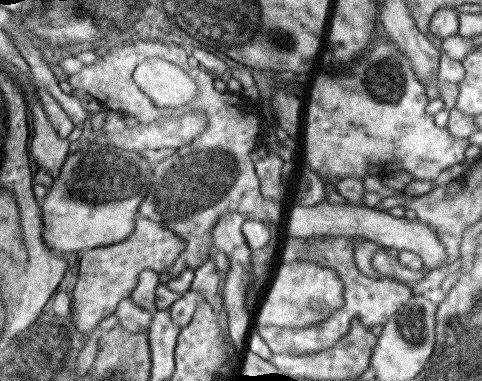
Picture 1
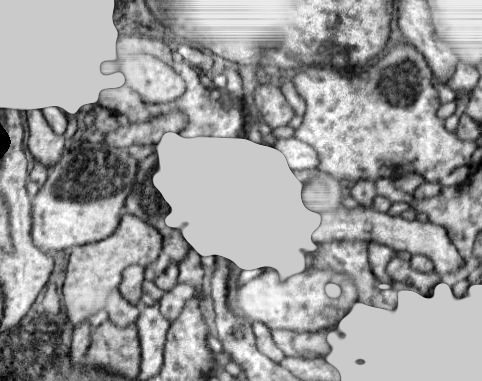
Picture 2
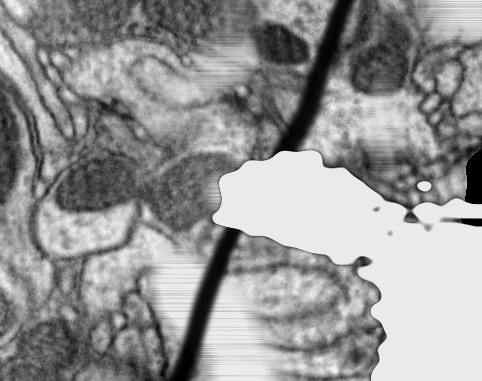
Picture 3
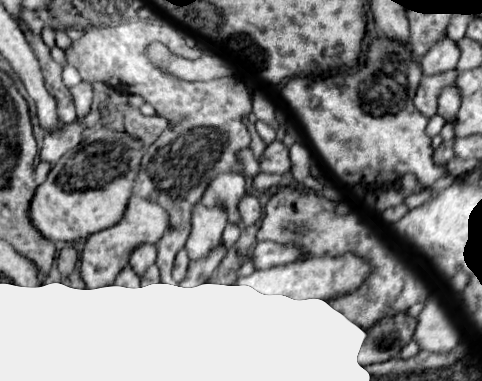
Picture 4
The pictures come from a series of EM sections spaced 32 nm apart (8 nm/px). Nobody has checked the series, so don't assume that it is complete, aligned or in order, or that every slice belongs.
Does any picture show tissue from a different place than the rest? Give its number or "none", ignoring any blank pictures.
none

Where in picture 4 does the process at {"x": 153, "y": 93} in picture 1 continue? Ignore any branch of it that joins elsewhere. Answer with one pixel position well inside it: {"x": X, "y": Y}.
{"x": 210, "y": 66}

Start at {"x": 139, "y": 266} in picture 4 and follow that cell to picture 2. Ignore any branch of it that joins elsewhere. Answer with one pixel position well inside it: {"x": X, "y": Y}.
{"x": 133, "y": 277}

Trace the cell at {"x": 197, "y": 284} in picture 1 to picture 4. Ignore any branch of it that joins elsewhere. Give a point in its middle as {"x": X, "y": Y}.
{"x": 208, "y": 226}

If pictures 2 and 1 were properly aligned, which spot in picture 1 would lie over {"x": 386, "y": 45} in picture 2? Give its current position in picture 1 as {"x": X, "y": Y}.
{"x": 369, "y": 40}

